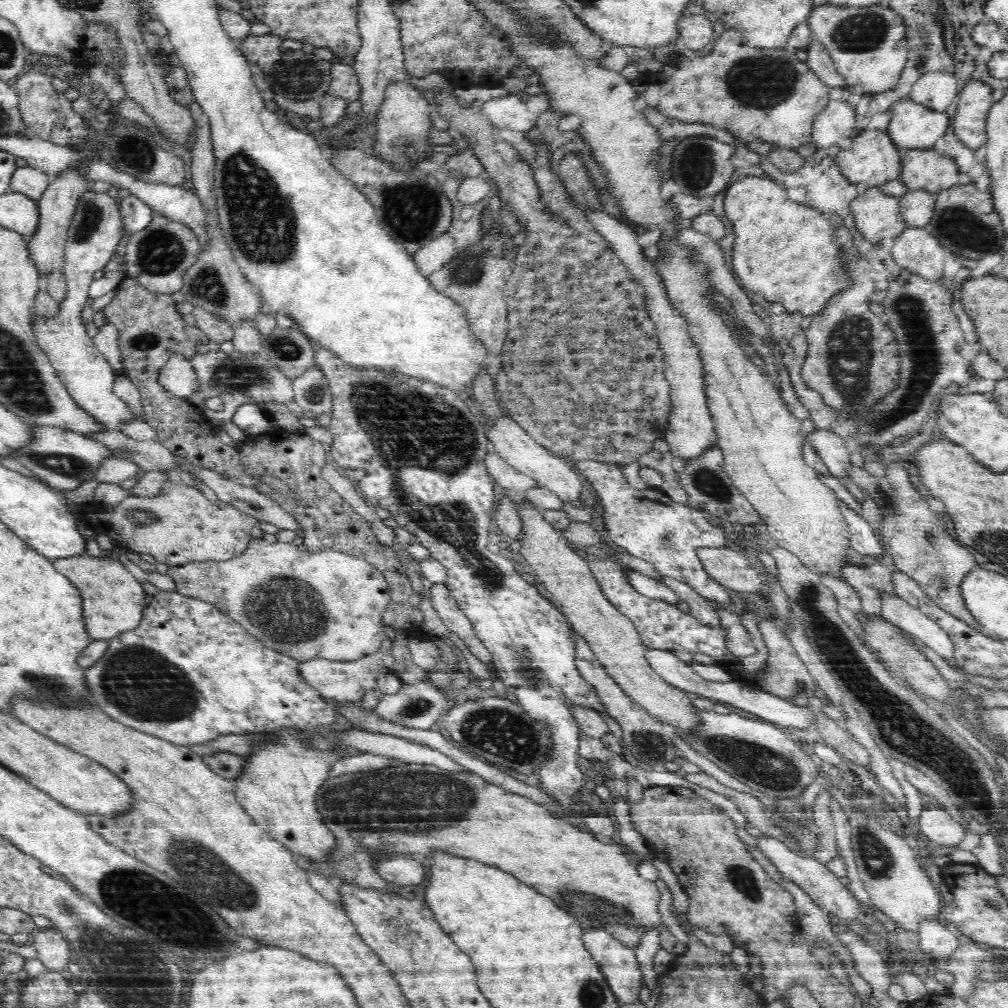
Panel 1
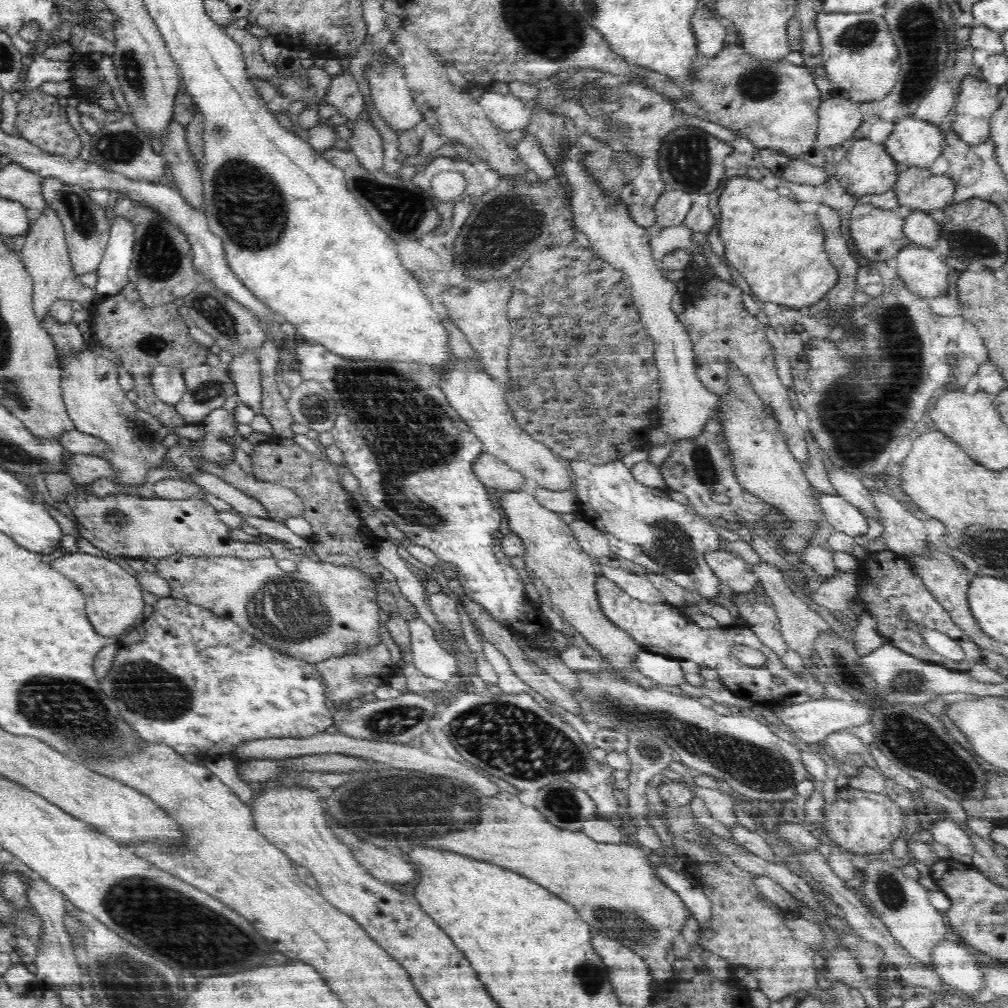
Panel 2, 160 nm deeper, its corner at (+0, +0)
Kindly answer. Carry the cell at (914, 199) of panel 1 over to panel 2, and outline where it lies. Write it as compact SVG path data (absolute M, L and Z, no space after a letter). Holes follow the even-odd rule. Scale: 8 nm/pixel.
M910 210L904 219L904 234L910 243L930 247L932 250L938 246L940 224L928 212Z

